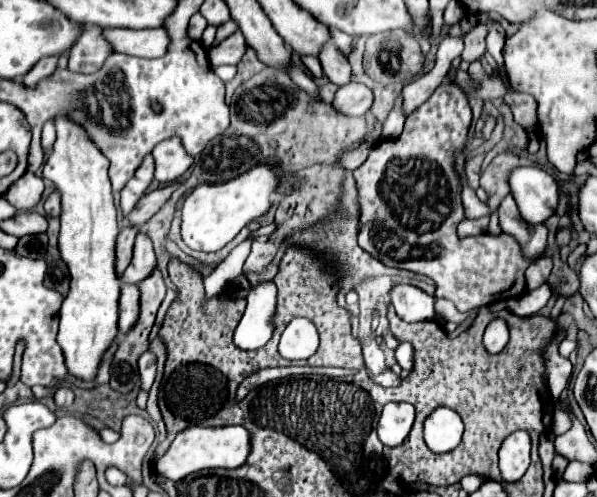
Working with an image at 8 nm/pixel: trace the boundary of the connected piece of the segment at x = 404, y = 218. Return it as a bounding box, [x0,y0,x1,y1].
[355,79,531,311]

